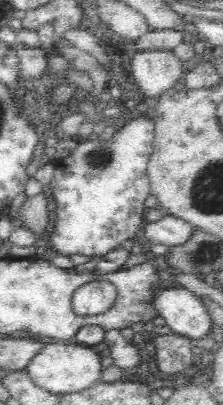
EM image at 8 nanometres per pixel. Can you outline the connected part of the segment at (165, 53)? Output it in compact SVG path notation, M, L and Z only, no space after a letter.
M166 47L140 48L129 61L129 68L144 97L154 98L174 87L183 75L181 65L173 49Z

